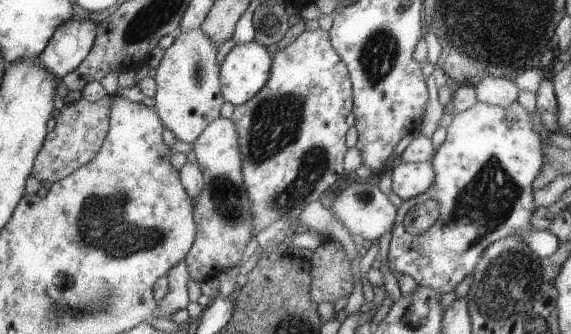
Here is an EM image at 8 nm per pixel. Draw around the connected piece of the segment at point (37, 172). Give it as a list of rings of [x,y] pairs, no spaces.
[[[105,93],[103,98],[95,102],[87,102],[81,97],[75,102],[64,104],[58,110],[55,126],[47,132],[41,148],[35,155],[30,175],[37,178],[40,183],[45,180],[52,183],[89,162],[99,152],[104,136],[107,134],[109,102],[111,102],[111,95]]]

